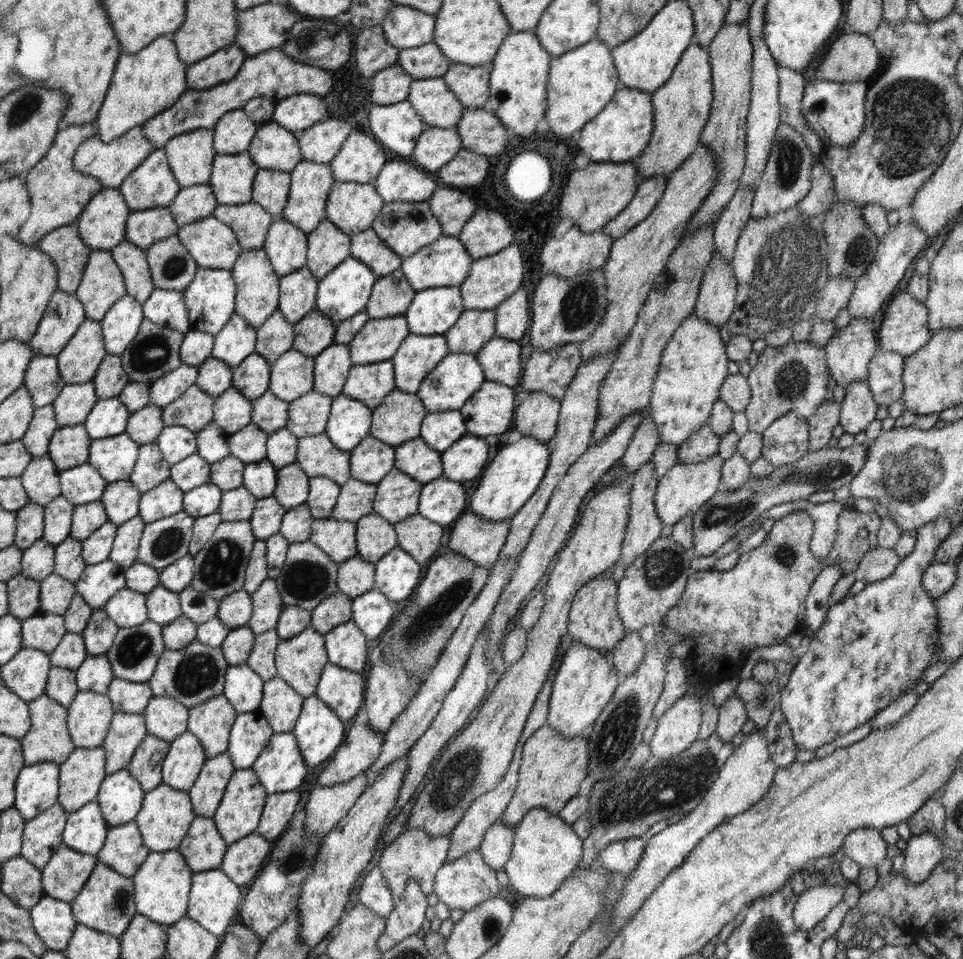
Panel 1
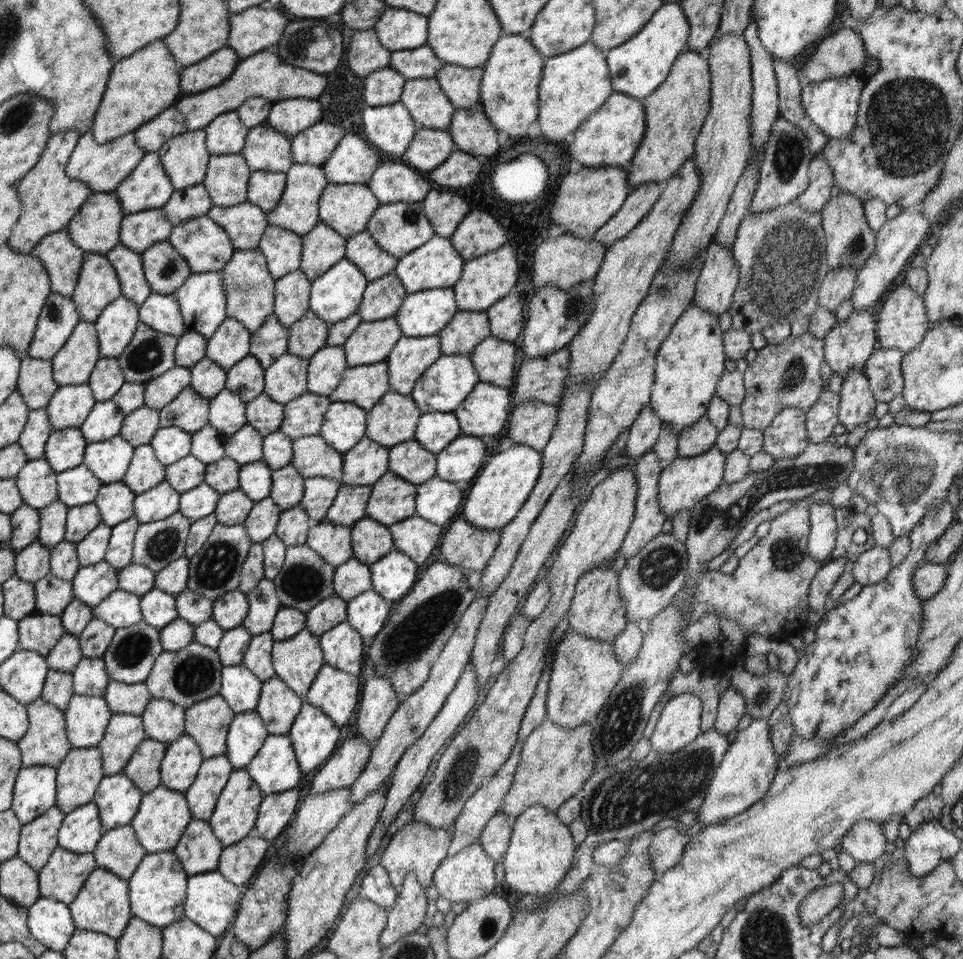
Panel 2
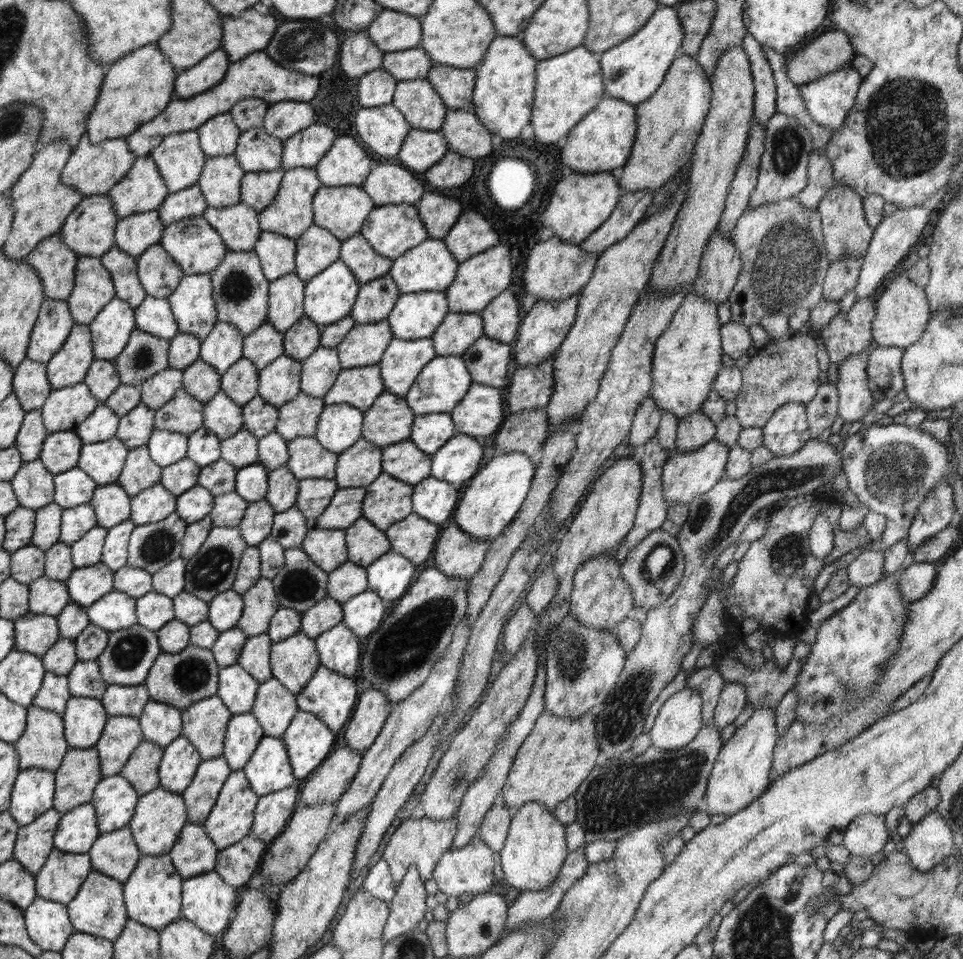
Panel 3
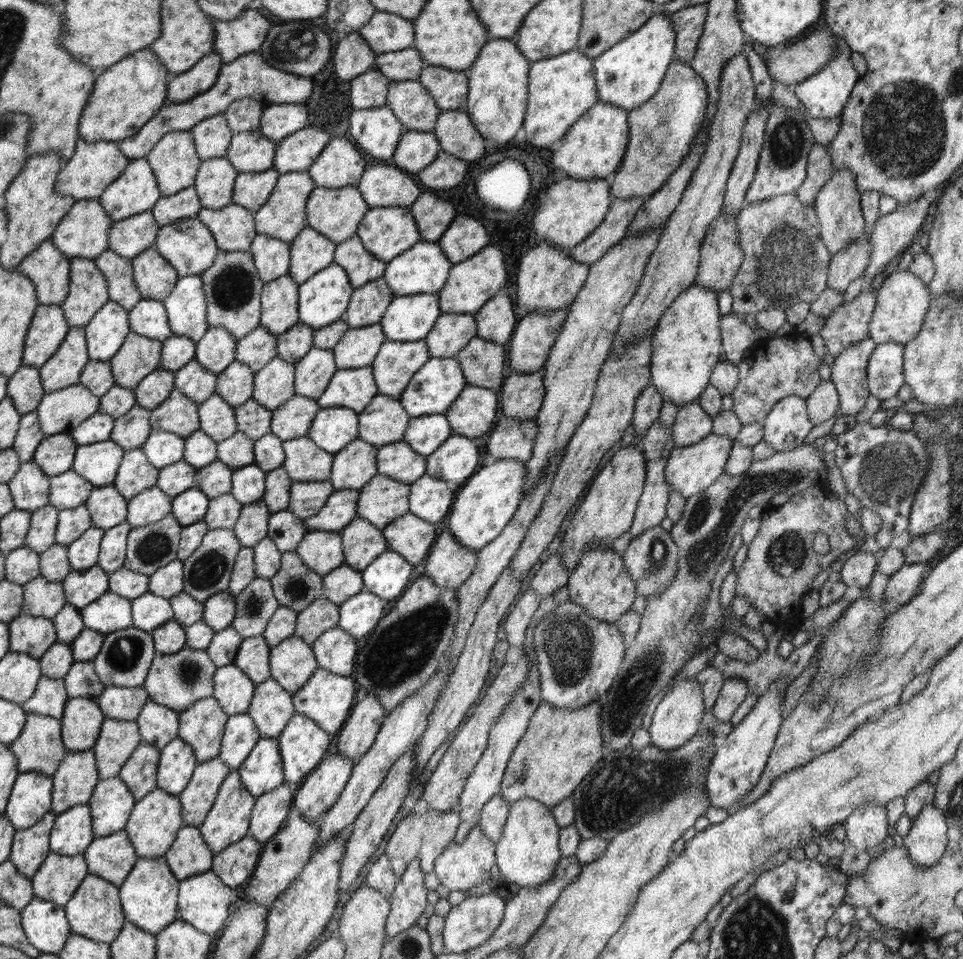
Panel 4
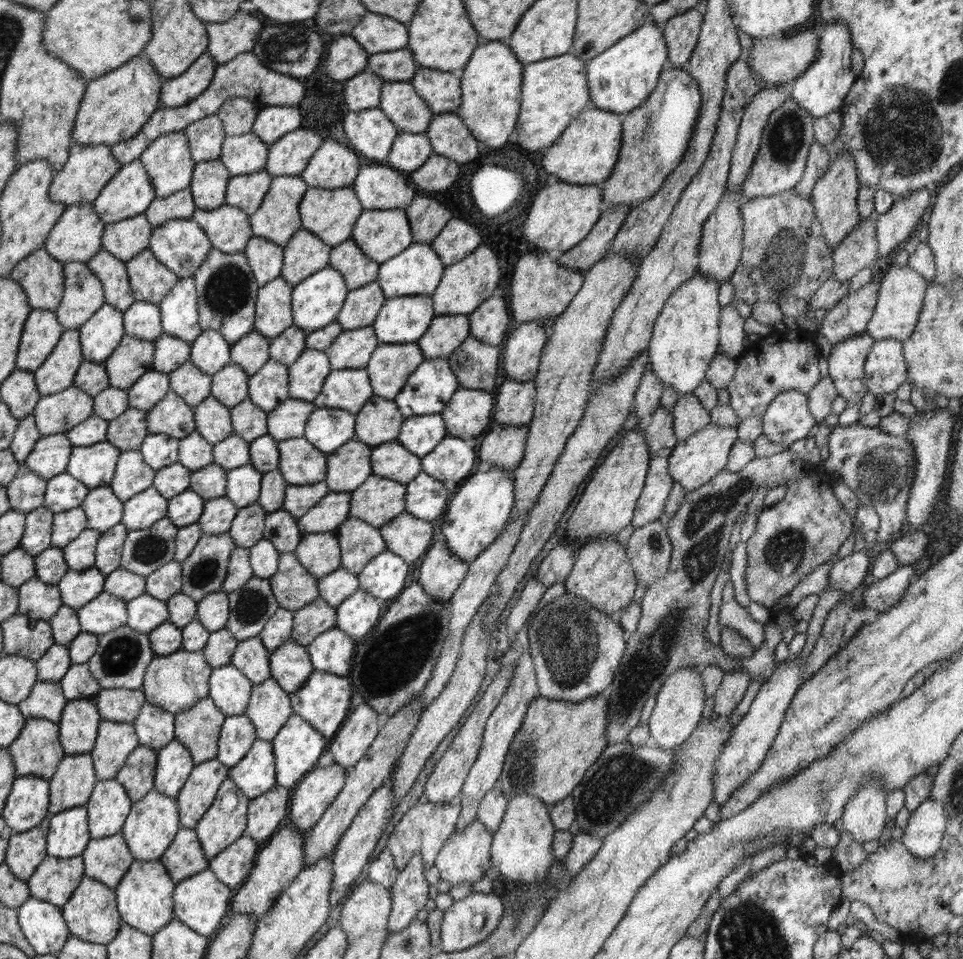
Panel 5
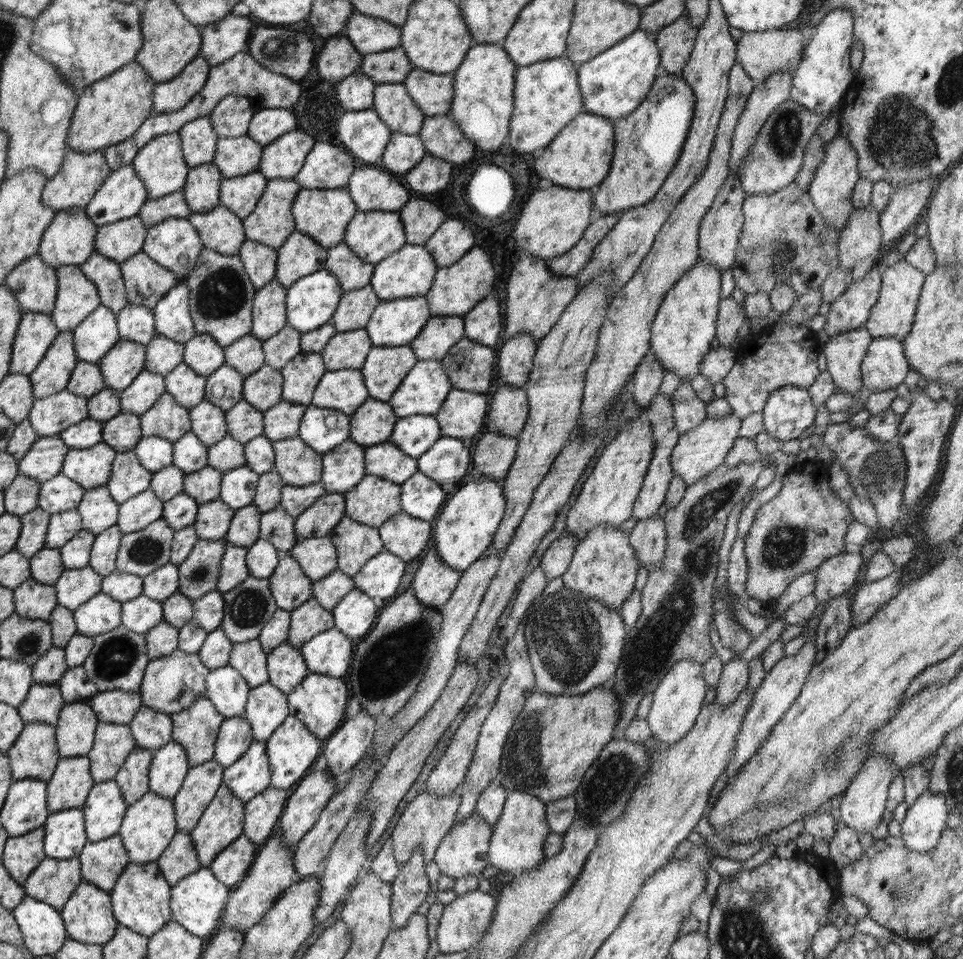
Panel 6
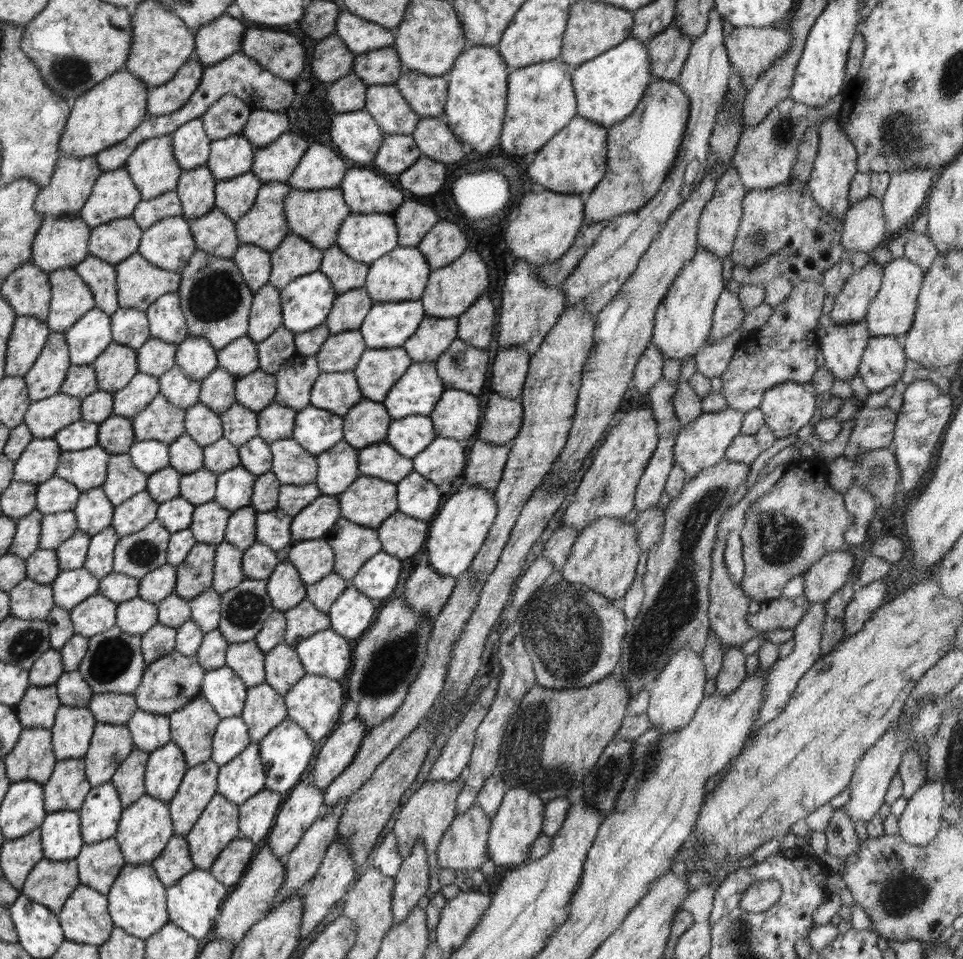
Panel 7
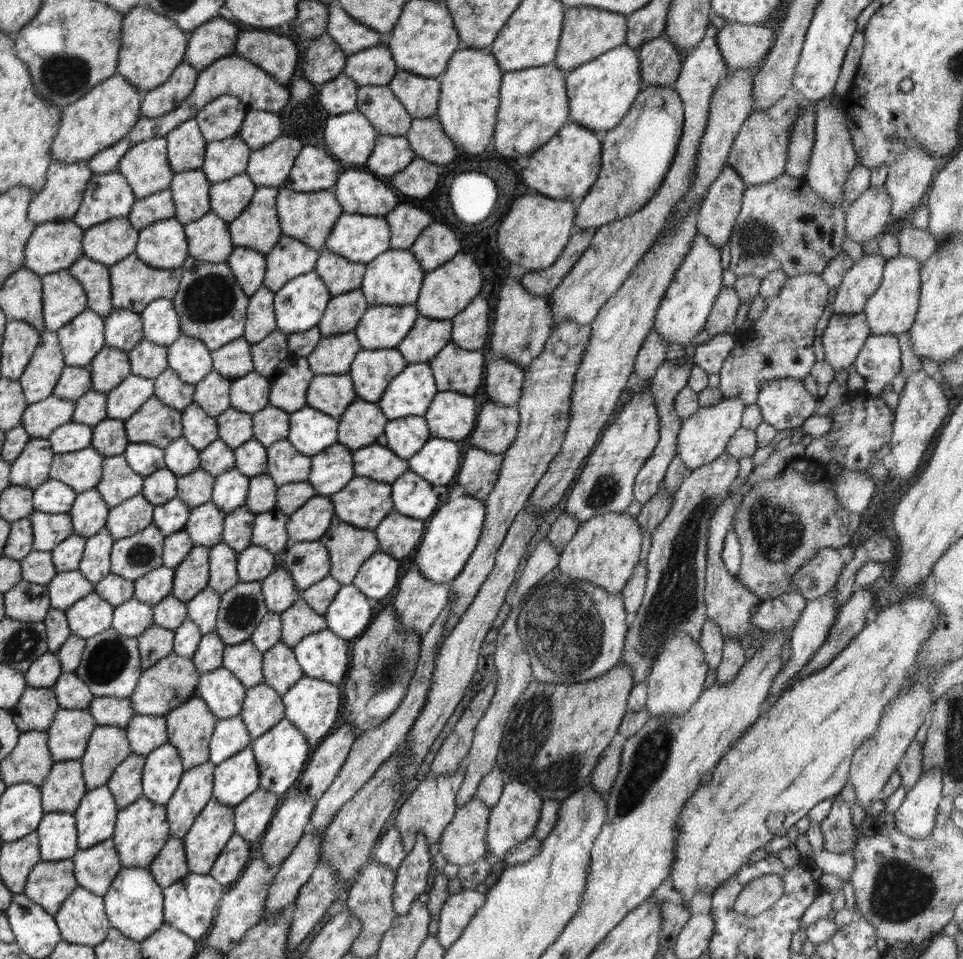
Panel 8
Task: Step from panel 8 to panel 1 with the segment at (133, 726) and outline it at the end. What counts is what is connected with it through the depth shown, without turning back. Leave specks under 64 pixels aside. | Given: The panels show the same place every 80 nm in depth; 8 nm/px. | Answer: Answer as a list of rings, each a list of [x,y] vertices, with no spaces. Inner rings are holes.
[[[153,697],[144,710],[147,734],[172,742],[187,731],[189,708],[169,697]]]

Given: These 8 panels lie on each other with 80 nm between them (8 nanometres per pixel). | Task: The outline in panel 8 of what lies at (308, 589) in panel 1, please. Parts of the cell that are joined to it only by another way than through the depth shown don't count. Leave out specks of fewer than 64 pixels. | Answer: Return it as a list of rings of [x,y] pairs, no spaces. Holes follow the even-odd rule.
[[[284,566],[274,569],[261,581],[261,589],[265,605],[270,612],[280,614],[300,599],[300,590],[296,588],[292,575]]]

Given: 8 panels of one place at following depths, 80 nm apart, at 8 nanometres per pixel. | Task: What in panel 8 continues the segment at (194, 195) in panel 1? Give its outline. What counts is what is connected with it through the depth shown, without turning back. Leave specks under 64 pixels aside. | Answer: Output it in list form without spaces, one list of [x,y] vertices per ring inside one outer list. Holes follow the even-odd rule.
[[[169,189],[137,199],[131,209],[127,218],[138,232],[154,222],[173,218],[176,214],[174,199]]]

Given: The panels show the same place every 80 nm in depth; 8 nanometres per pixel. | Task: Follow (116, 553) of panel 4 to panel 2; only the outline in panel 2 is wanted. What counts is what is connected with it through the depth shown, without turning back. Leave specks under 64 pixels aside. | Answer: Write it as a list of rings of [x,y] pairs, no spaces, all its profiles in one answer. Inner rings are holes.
[[[132,515],[112,527],[108,550],[103,559],[114,568],[121,569],[132,563],[133,542],[138,526],[138,519]]]

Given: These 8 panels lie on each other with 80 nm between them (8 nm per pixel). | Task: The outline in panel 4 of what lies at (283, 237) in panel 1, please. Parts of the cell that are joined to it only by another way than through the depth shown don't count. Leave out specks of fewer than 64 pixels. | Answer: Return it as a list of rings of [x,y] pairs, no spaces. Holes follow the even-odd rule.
[[[257,234],[251,242],[249,252],[252,253],[262,283],[268,283],[272,279],[288,275],[290,264],[288,242]]]

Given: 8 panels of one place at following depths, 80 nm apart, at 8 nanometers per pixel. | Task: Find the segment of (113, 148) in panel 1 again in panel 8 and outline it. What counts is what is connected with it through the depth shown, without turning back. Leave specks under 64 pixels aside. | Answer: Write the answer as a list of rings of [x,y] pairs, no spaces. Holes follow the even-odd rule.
[[[53,161],[48,168],[48,178],[46,178],[44,188],[33,196],[32,202],[29,204],[28,219],[36,225],[72,220],[84,200],[84,190],[93,176],[94,171],[90,170],[88,162],[68,165],[64,162]]]

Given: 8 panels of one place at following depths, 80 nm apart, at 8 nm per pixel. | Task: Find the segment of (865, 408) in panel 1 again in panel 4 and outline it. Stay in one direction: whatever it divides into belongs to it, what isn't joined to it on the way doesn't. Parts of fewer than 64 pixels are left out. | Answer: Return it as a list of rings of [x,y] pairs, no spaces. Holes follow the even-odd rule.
[[[868,337],[852,346],[844,347],[834,357],[831,381],[839,394],[842,415],[855,415],[868,399],[867,364],[877,344]]]

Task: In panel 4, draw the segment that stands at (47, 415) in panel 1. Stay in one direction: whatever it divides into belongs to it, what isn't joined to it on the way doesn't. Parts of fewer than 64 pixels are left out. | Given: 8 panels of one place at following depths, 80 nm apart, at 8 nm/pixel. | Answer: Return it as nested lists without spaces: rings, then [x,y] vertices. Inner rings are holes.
[[[37,411],[23,414],[19,422],[19,430],[11,446],[17,452],[21,463],[33,460],[36,447],[44,437],[46,435],[40,429]]]

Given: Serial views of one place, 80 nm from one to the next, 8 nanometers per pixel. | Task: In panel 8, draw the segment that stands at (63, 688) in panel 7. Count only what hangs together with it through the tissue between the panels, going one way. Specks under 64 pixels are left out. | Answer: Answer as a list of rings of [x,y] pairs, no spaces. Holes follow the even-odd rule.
[[[62,673],[53,686],[58,705],[62,709],[89,708],[90,702],[95,698],[88,688],[74,673]]]

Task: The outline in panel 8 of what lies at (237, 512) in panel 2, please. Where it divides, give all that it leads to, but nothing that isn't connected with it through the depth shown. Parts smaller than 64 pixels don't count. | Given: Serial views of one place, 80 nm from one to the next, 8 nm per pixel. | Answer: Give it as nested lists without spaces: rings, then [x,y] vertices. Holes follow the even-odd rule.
[[[210,500],[192,510],[184,529],[194,545],[211,547],[223,542],[225,516]]]

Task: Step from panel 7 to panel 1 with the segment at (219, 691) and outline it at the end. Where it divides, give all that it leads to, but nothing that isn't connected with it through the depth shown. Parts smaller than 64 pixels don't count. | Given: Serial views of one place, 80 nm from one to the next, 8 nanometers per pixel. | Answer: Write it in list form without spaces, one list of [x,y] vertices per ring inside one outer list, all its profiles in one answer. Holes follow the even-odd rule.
[[[230,665],[226,672],[223,696],[237,714],[259,710],[264,696],[263,682],[248,665]]]

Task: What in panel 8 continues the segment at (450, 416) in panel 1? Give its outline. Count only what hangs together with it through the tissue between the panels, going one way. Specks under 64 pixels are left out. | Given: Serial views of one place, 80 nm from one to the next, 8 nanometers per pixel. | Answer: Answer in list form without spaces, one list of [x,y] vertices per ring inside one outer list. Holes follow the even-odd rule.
[[[410,416],[389,420],[382,441],[396,456],[408,460],[429,438],[430,429],[425,418]]]

